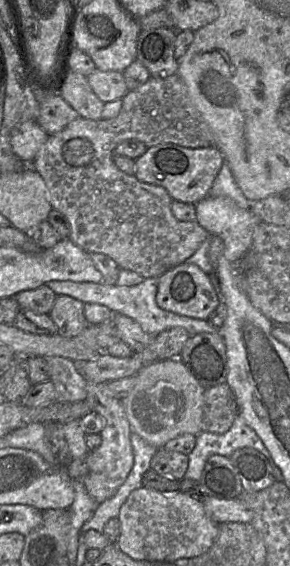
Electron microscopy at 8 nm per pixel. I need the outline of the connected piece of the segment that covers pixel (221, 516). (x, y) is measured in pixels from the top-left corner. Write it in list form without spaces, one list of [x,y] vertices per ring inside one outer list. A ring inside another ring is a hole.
[[[202,496],[200,499],[210,519],[216,524],[241,522],[250,524],[253,512],[238,498],[219,499],[212,496]]]

